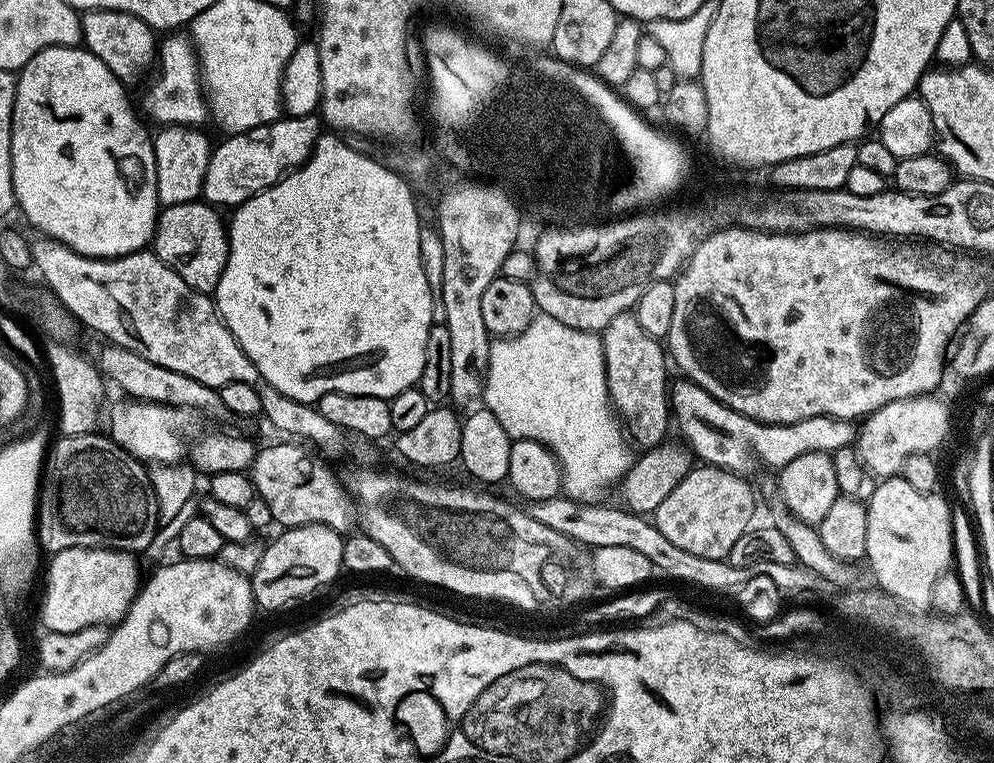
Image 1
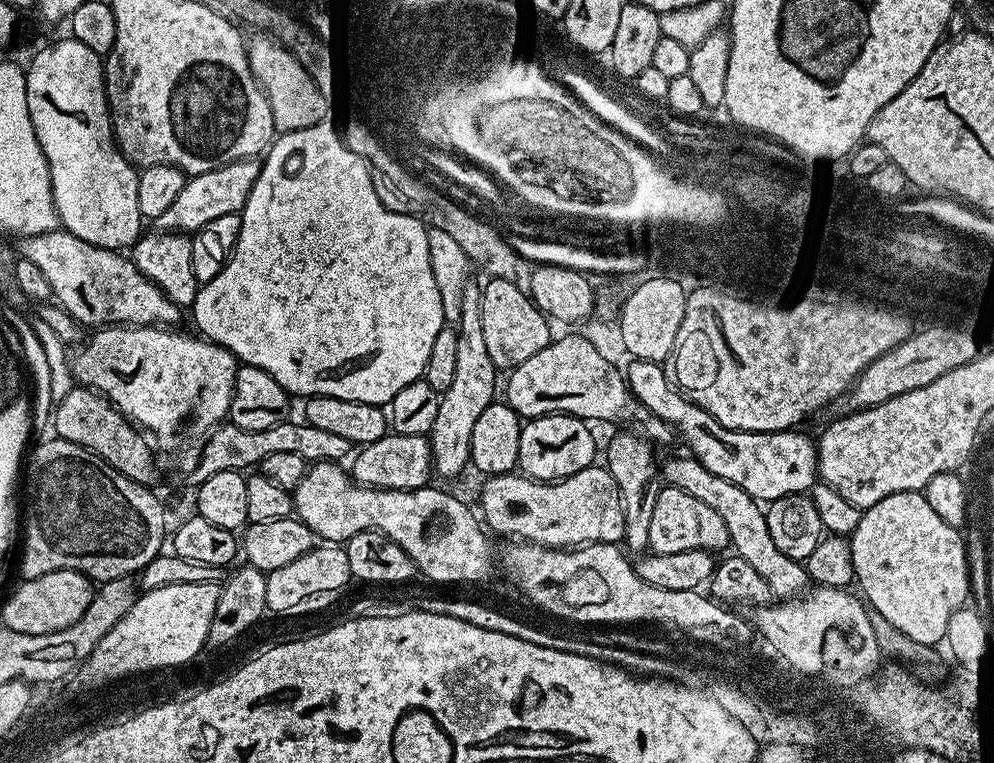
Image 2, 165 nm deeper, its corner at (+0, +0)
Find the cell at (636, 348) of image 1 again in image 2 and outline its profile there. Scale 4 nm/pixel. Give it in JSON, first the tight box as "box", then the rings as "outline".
{"box":[606,430,662,554],"outline":[[[632,430],[617,432],[620,433],[608,444],[606,467],[620,491],[622,514],[624,515],[622,544],[629,553],[644,554],[649,551],[650,521],[653,518],[654,506],[658,502],[658,494],[662,487],[661,465],[652,457],[653,445],[643,436]]]}

